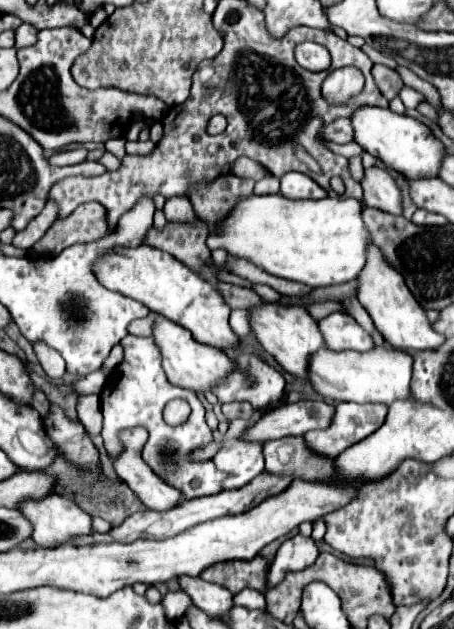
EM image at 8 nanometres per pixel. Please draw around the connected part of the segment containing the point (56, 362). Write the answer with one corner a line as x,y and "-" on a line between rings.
37,342
33,344
35,352
37,352
37,358
45,370
45,374
51,378
51,380
59,380
63,374
65,374
65,360
61,358
59,352
55,352
53,348

